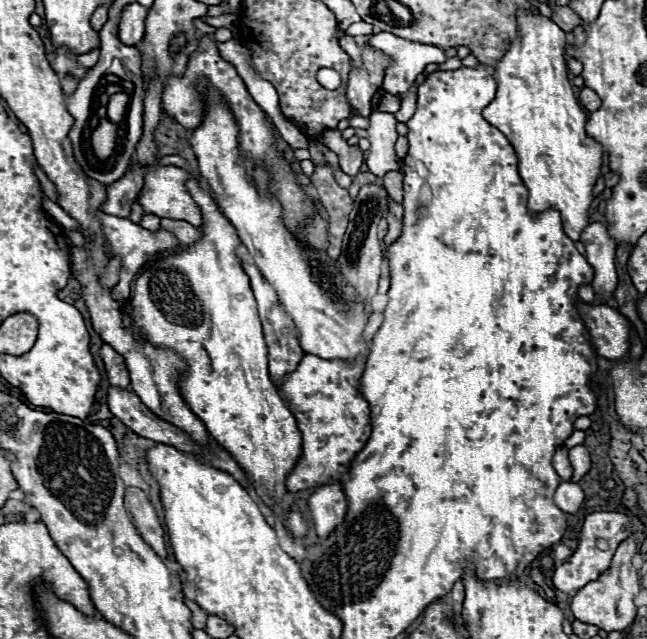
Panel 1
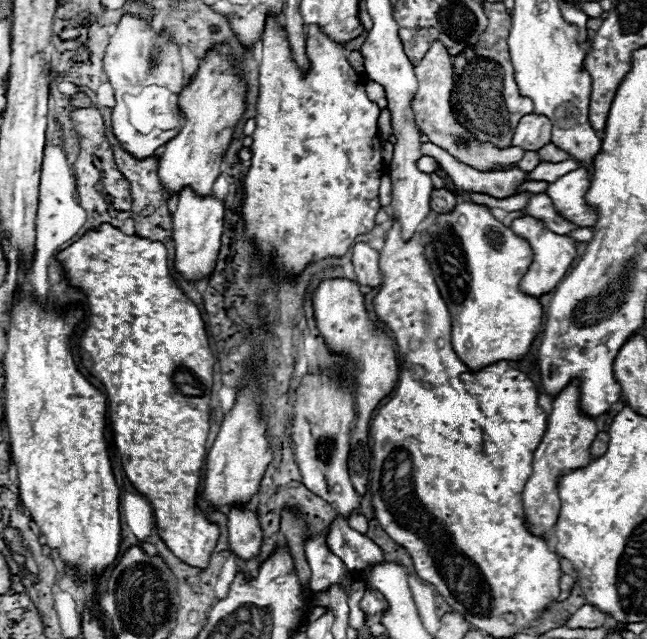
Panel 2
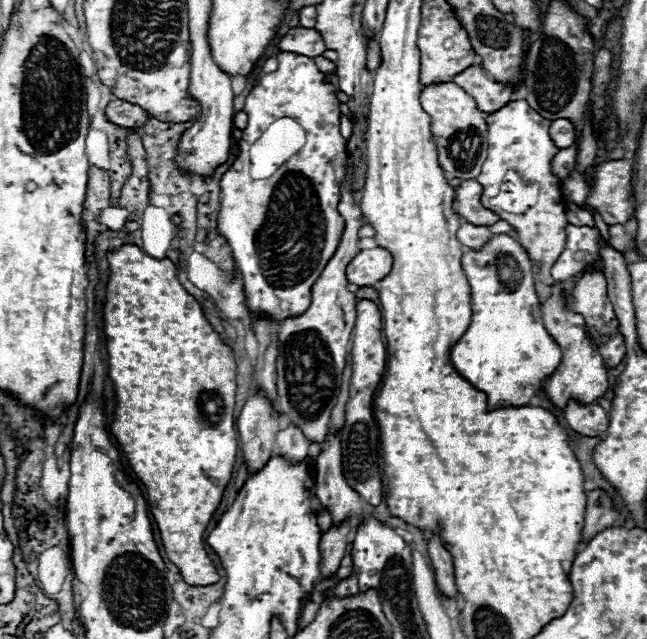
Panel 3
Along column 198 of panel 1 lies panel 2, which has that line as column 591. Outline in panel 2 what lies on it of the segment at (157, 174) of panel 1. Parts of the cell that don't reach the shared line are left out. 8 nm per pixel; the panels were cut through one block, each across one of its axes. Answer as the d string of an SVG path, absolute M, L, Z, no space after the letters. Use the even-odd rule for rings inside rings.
M578 168L552 182L546 188L546 194L552 198L552 204L562 218L580 228L590 228L596 222L596 212L584 200L588 188L590 172L586 168Z

